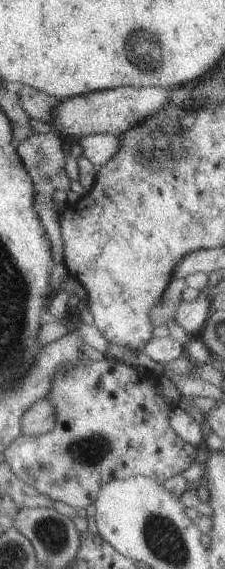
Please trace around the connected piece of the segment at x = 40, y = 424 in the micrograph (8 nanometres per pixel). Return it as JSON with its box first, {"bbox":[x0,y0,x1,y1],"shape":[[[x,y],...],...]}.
{"bbox":[20,398,55,436],"shape":[[[40,398],[29,405],[20,418],[21,433],[24,436],[37,436],[54,427],[55,412],[53,405]]]}

